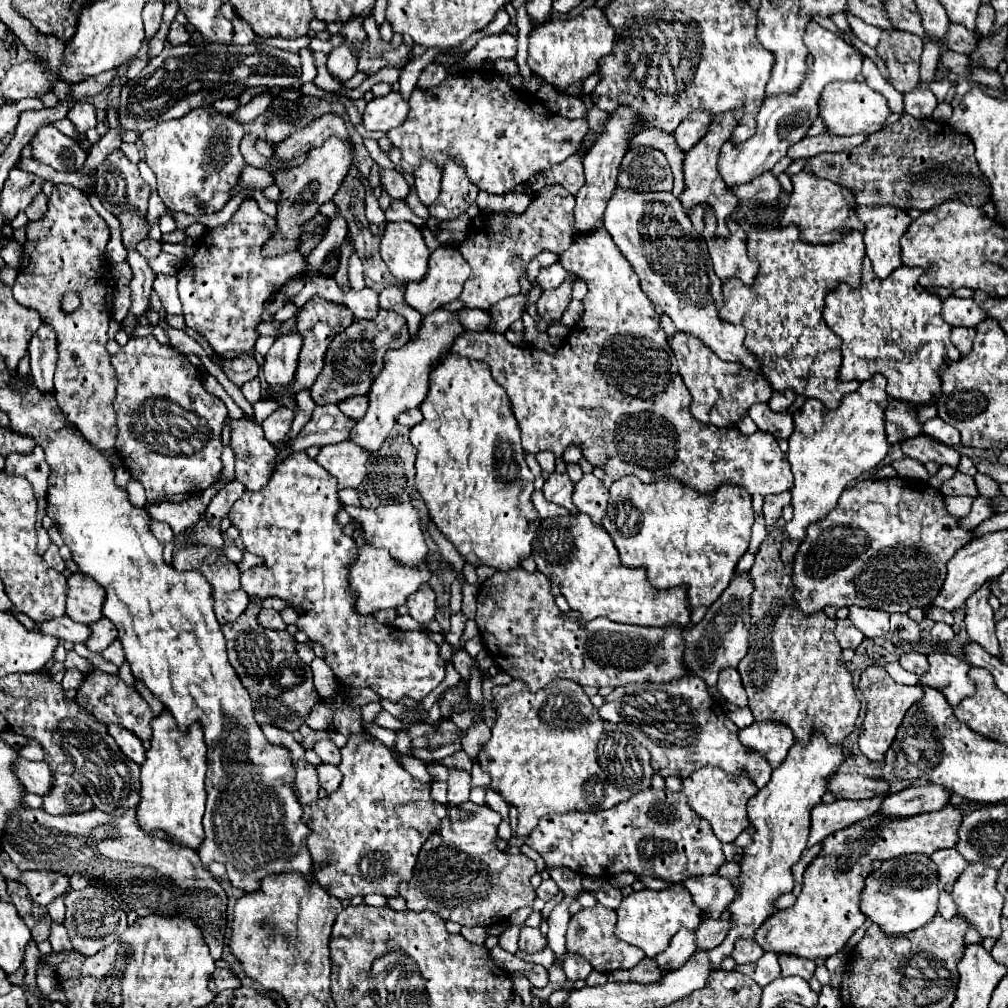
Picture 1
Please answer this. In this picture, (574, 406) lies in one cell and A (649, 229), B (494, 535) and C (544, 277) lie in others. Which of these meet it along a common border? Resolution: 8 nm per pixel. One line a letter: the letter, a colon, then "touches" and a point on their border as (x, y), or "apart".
A: touches (629, 266)
B: touches (502, 387)
C: touches (562, 266)

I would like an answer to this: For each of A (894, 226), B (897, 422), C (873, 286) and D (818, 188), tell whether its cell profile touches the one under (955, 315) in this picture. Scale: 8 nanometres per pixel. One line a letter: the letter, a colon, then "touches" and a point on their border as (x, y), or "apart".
A: apart
B: apart
C: touches (943, 318)
D: apart

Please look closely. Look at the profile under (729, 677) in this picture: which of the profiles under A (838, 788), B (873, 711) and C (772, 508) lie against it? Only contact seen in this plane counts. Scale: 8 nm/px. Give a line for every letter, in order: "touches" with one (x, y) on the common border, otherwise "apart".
A: apart
B: apart
C: touches (743, 685)

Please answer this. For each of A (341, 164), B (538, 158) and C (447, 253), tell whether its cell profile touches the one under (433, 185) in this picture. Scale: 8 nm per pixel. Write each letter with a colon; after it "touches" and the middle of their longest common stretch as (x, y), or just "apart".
A: apart
B: touches (431, 162)
C: apart

